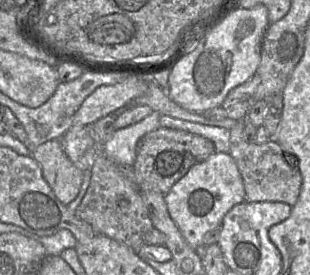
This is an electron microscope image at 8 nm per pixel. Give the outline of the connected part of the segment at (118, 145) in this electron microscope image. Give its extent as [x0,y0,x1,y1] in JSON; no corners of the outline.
[100,111,161,167]

